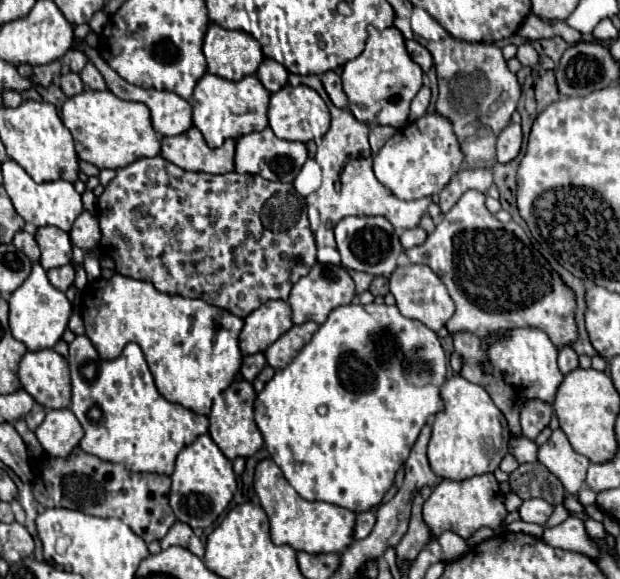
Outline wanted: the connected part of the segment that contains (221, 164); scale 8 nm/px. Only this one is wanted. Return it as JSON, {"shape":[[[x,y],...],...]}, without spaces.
{"shape":[[[192,126],[178,136],[162,138],[162,156],[184,170],[224,174],[234,170],[234,140],[226,140],[220,148],[208,148],[200,130]]]}

